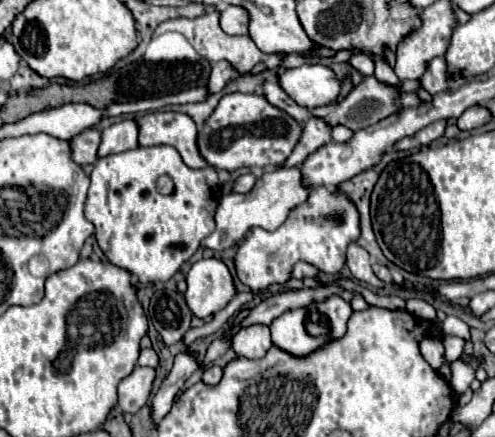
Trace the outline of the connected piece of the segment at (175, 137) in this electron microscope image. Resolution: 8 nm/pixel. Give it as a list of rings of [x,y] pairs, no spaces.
[[[148,112],[138,122],[138,144],[160,146],[168,144],[178,150],[184,164],[190,168],[204,168],[206,162],[198,154],[196,124],[182,112]]]

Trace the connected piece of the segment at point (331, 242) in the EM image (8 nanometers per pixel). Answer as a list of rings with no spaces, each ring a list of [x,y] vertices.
[[[314,186],[308,194],[308,200],[304,204],[298,204],[290,214],[288,220],[278,226],[276,230],[268,232],[262,228],[252,228],[244,242],[238,246],[234,264],[236,264],[236,276],[240,278],[242,284],[250,286],[250,290],[266,290],[270,284],[286,284],[292,278],[292,268],[296,262],[304,260],[308,264],[314,264],[322,272],[328,274],[338,274],[344,264],[346,264],[346,248],[350,242],[356,242],[360,236],[360,214],[356,212],[356,204],[344,196],[344,192],[336,188],[326,188],[326,186]]]

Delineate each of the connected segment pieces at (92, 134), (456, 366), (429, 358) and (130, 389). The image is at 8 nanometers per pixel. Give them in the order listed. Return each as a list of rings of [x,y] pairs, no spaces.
[[[90,128],[70,140],[70,154],[76,164],[94,164],[100,144],[100,132]]]
[[[474,358],[472,364],[466,364],[462,360],[456,360],[450,364],[452,368],[452,378],[450,378],[450,388],[456,392],[456,394],[462,394],[470,388],[472,380],[474,380],[474,370],[478,368],[478,358]]]
[[[426,334],[422,340],[420,340],[420,354],[424,356],[424,360],[434,368],[438,370],[444,362],[444,346],[442,346],[442,340],[436,338],[436,336],[430,336]]]
[[[136,366],[130,376],[118,384],[118,406],[124,414],[136,414],[150,396],[154,382],[154,368]]]

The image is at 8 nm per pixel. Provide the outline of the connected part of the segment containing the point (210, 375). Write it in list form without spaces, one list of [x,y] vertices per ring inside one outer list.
[[[210,366],[202,376],[202,382],[208,386],[216,386],[220,380],[222,380],[222,368],[218,366]]]

